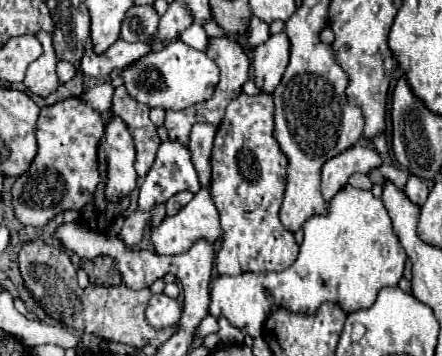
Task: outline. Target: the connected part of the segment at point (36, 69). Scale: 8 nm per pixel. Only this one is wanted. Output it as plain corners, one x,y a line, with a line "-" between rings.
40,31
36,33
36,37
40,39
42,47
44,47
44,55
38,57
26,71
26,79
24,79
24,85
40,95
40,97
48,97
52,91
58,89
58,75
56,75
56,63
58,63
58,57
54,53
54,47
52,47
52,37
46,33
46,31

